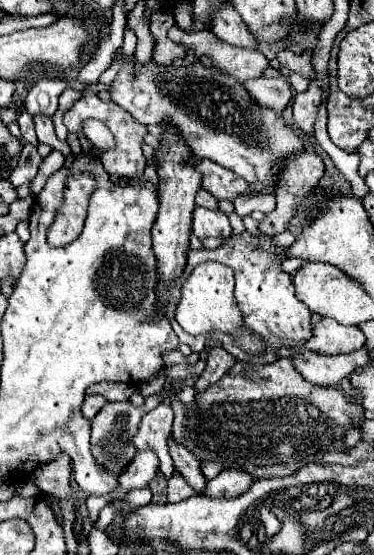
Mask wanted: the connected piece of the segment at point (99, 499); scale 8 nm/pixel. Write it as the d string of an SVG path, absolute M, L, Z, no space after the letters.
M113 493L104 496L91 495L86 500L86 506L89 511L90 520L94 523L101 511L101 509L106 506L106 504L111 501L111 499L117 499L118 497L113 497Z

